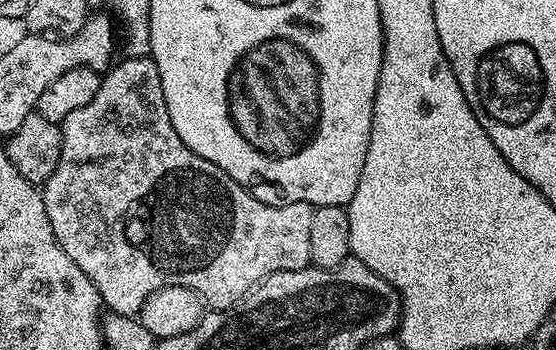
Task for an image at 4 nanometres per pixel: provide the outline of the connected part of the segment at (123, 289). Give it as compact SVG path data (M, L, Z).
M125 57L101 75L99 93L83 105L83 109L75 109L75 113L67 113L67 117L61 122L61 156L59 165L55 165L55 173L47 177L43 184L41 196L47 209L47 217L51 221L51 229L63 245L63 249L87 277L95 285L95 289L101 294L101 302L112 314L133 317L140 312L145 298L159 285L166 287L186 287L191 289L200 299L214 311L226 311L228 307L234 307L237 300L245 298L262 279L266 279L271 273L280 271L301 271L310 266L309 254L311 253L311 217L315 208L309 203L286 203L281 207L273 203L264 203L256 199L254 192L248 187L242 187L223 169L211 165L203 157L199 157L175 133L175 125L171 125L171 117L167 113L167 101L163 97L163 81L159 81L159 69L152 57Z

